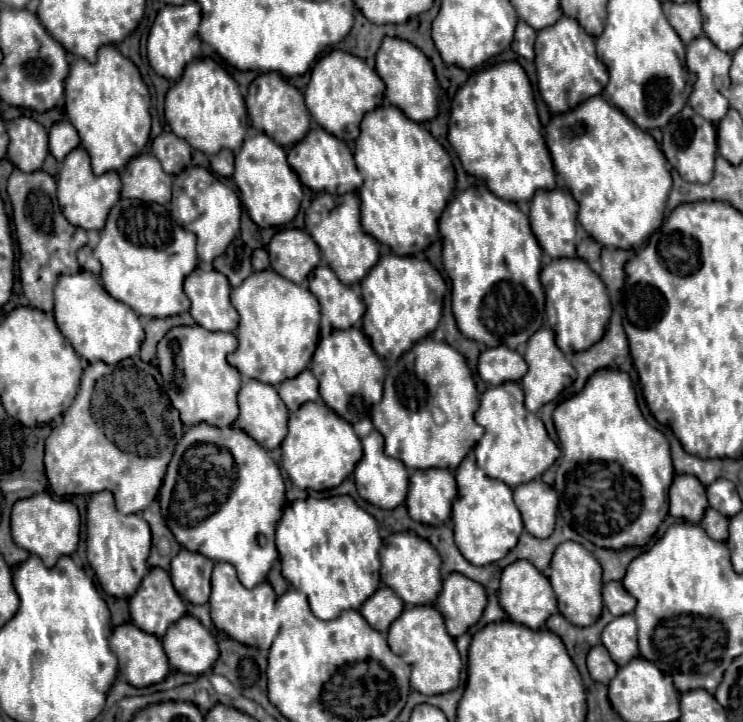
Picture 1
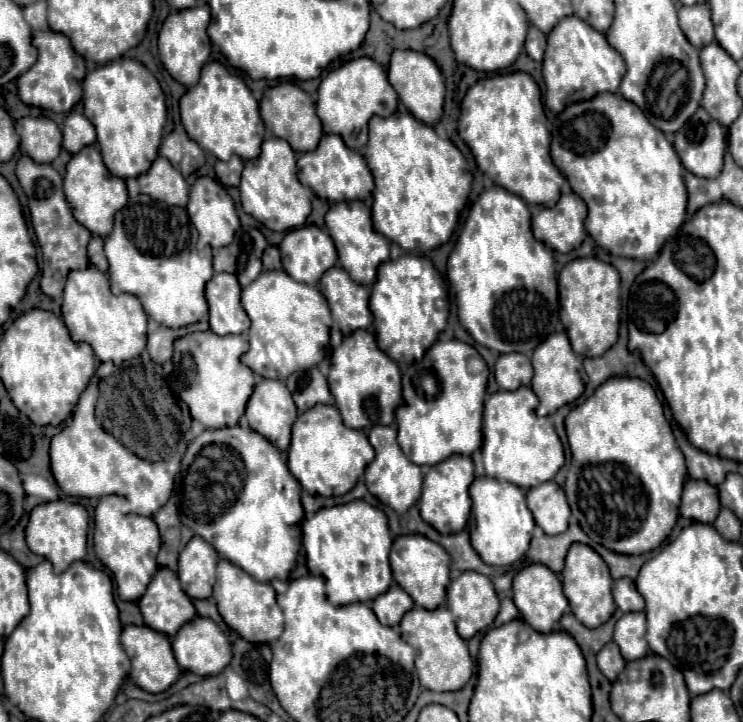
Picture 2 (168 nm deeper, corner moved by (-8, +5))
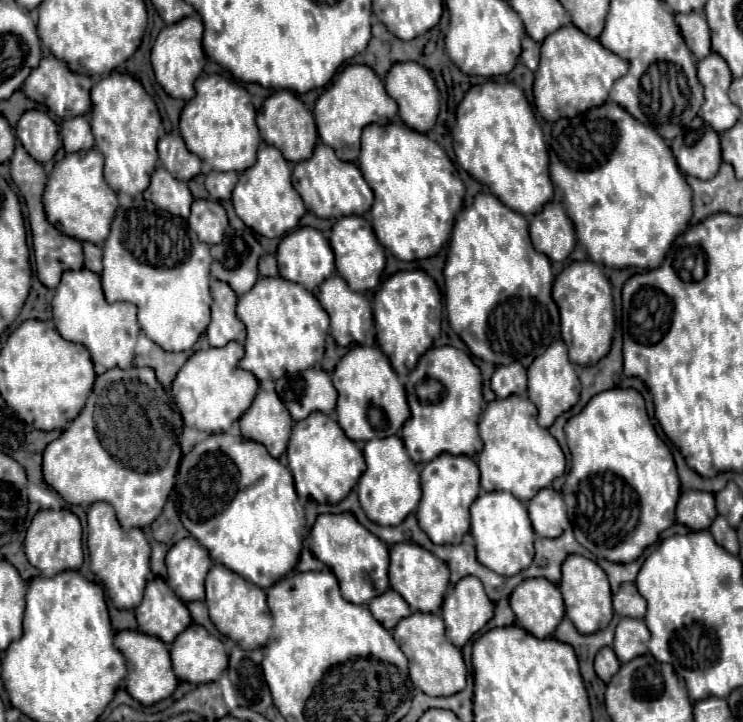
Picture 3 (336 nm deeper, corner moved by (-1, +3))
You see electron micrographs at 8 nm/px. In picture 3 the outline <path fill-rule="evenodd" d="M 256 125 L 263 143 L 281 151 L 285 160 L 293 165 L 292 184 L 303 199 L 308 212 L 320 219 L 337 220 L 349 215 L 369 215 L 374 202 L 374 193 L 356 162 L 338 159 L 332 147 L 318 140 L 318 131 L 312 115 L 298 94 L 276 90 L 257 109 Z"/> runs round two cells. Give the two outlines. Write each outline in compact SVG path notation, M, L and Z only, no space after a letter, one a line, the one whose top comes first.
M276 90L270 97L264 99L260 108L257 109L256 125L263 143L281 151L285 160L292 165L309 159L319 142L312 110L307 108L300 96L292 91Z
M320 141L309 159L293 165L292 184L308 212L313 212L320 219L336 221L349 215L369 215L374 202L373 190L369 188L356 162L341 161L332 147Z

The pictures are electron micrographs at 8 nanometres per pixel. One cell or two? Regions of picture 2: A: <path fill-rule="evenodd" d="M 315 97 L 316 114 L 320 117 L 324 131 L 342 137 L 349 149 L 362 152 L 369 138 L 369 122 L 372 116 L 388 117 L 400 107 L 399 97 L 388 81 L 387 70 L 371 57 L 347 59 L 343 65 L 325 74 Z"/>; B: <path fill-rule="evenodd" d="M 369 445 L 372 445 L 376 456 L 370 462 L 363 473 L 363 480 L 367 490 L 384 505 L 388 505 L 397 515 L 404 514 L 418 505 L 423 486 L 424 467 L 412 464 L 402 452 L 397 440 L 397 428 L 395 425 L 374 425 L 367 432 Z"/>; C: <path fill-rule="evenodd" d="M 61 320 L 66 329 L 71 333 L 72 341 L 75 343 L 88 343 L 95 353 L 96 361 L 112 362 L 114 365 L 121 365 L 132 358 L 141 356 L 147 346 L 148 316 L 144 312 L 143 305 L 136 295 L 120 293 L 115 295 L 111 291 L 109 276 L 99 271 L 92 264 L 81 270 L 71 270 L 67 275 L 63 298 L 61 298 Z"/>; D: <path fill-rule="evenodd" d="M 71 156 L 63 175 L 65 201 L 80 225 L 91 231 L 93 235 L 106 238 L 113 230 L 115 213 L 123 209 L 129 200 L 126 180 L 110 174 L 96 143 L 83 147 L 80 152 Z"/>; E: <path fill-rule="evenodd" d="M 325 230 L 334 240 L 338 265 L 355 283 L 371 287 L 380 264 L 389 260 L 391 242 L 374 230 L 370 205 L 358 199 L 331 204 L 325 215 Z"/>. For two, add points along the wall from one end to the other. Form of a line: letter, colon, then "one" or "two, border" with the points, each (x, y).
A: one
B: one
C: one
D: one
E: one

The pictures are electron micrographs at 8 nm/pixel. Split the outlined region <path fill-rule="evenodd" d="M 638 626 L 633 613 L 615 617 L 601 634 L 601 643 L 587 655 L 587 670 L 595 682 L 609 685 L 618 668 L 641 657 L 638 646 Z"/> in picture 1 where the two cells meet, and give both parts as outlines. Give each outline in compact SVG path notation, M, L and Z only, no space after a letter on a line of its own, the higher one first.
M633 613L615 617L604 628L601 643L619 667L641 657L637 633L638 626Z
M602 643L593 646L587 655L587 670L595 682L609 685L616 676L619 666L613 662L608 649Z

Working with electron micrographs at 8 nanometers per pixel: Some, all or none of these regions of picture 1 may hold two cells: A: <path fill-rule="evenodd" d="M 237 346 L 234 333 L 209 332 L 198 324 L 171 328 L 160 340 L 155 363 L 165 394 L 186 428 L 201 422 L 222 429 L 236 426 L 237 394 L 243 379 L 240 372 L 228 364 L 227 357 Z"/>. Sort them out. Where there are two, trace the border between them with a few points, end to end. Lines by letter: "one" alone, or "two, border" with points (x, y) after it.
A: one

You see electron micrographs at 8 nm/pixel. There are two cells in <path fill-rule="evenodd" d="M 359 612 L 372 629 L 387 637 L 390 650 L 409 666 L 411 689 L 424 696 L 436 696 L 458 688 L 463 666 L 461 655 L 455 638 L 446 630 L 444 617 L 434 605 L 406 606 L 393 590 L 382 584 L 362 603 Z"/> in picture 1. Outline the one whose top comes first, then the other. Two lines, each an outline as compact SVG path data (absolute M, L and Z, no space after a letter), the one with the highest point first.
M382 584L371 598L362 603L359 612L372 629L386 636L390 626L405 607L405 602L393 593L393 590L388 589L388 586Z
M434 605L406 606L390 626L386 637L390 650L411 669L411 689L424 696L436 696L458 688L463 666L461 655L455 638L446 630L444 617Z

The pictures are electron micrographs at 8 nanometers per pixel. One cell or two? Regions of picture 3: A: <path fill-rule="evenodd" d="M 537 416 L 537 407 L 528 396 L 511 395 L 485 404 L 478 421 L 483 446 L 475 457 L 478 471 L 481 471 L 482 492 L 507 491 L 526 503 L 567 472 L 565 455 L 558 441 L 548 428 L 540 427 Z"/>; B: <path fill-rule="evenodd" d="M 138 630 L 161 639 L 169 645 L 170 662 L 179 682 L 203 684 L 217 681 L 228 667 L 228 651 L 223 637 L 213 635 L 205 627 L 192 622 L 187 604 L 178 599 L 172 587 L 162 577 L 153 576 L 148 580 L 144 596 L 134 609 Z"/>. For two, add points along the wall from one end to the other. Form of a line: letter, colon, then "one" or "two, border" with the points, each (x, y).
A: one
B: two, border (192, 622), (180, 633), (168, 644)

